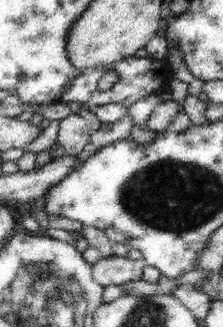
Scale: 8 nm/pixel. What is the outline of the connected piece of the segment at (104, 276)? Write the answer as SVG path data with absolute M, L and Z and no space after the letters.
M126 256L104 257L92 265L92 277L104 288L110 285L122 286L126 282L141 279L146 266L144 259L132 261Z

